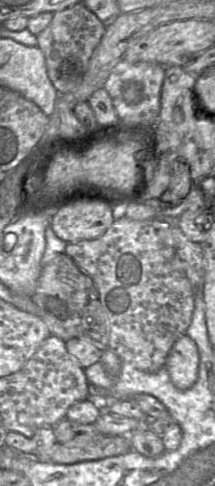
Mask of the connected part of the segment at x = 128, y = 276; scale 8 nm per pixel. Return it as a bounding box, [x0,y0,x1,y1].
[64,217,194,373]

